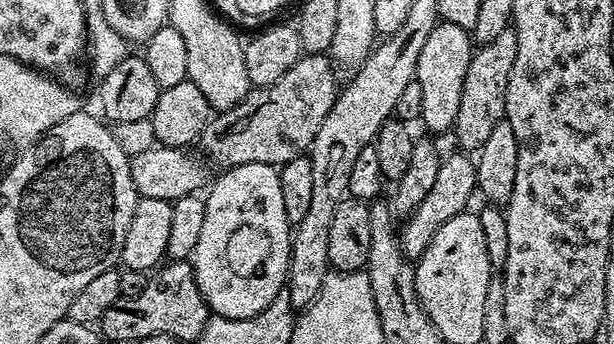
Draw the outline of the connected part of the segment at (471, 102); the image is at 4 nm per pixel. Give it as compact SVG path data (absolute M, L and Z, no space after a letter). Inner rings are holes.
M508 27L497 38L482 43L476 49L467 66L467 78L463 78L463 94L459 98L459 114L455 125L457 140L462 149L480 150L491 130L505 119L505 99L511 70L517 57L517 35Z

